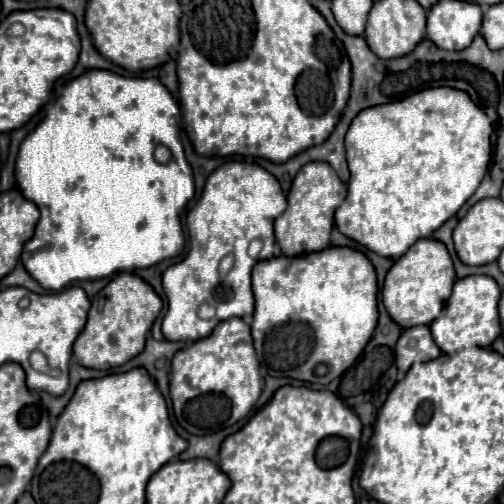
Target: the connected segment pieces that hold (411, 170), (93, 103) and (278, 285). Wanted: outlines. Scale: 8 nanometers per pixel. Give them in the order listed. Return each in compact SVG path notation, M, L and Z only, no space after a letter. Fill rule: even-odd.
M432 87L432 89L422 89L418 93L412 93L400 101L392 101L388 105L374 105L372 109L364 109L364 113L358 113L348 129L345 136L346 159L350 167L350 181L348 181L348 195L344 203L336 209L335 226L344 233L346 237L358 241L366 249L382 255L382 257L400 257L408 251L410 245L414 245L422 237L430 237L442 223L446 223L464 203L466 199L478 189L490 160L492 157L492 145L490 137L494 131L488 115L468 97L468 93L460 93L460 89L452 87Z
M90 69L90 71L82 73L80 77L68 81L62 87L62 93L46 105L46 117L20 143L20 151L18 151L18 159L16 159L16 181L18 181L22 195L26 199L34 201L36 207L40 209L40 221L36 225L34 237L24 245L22 263L24 263L26 271L48 291L58 291L72 281L102 279L102 277L114 275L118 271L134 271L140 267L150 267L162 259L176 257L184 247L184 235L182 235L182 225L180 225L178 215L180 215L180 209L194 197L194 177L192 177L192 167L188 165L188 161L184 157L182 143L180 143L180 107L174 101L174 97L170 95L170 91L154 77L150 77L150 79L124 77L124 75L118 75L112 71L104 71L104 69ZM156 145L166 145L172 151L172 159L168 163L162 165L154 159Z
M326 247L300 257L272 257L258 261L252 271L256 309L252 315L252 339L264 373L328 385L342 377L360 357L378 323L378 283L370 259L352 247Z

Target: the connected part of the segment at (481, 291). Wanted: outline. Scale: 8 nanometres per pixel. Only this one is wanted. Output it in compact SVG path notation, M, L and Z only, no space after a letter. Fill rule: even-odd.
M470 275L464 279L456 279L452 297L444 307L444 313L430 323L432 337L442 353L460 351L464 347L488 347L500 335L500 319L498 319L498 299L500 287L488 275Z

